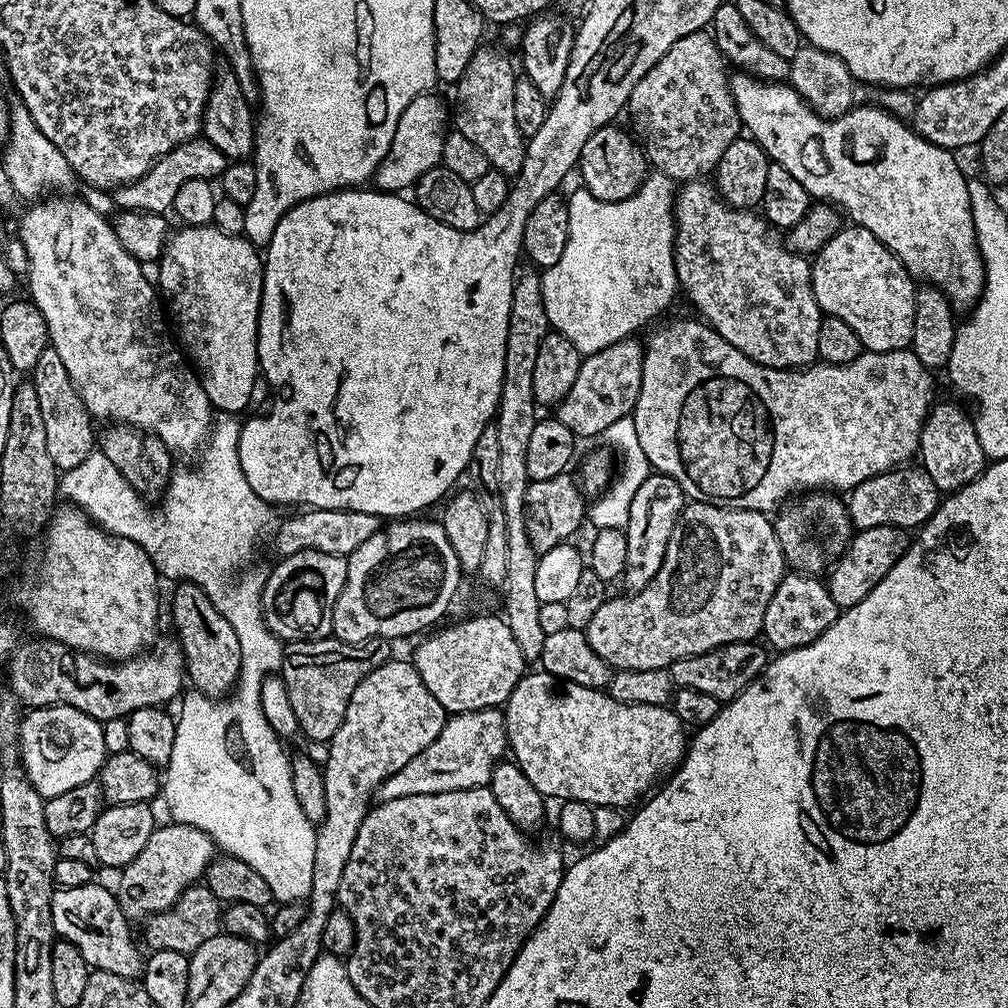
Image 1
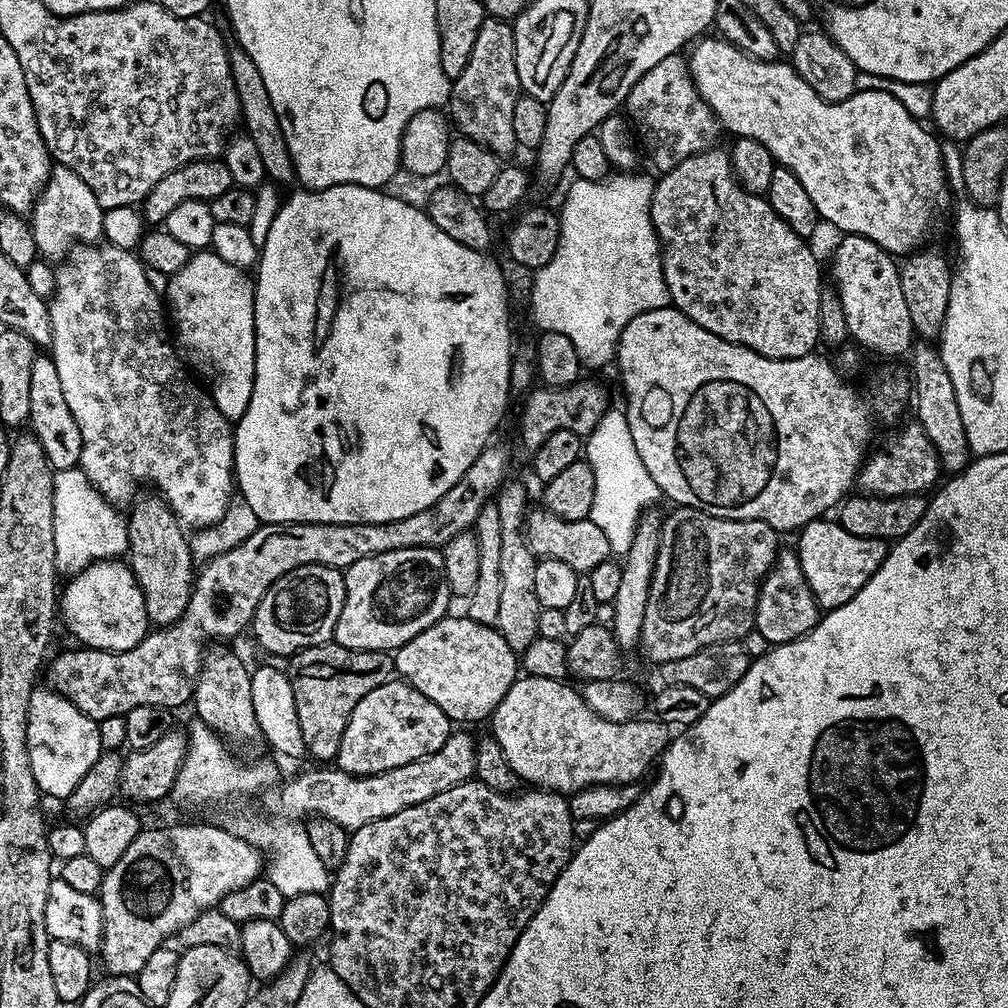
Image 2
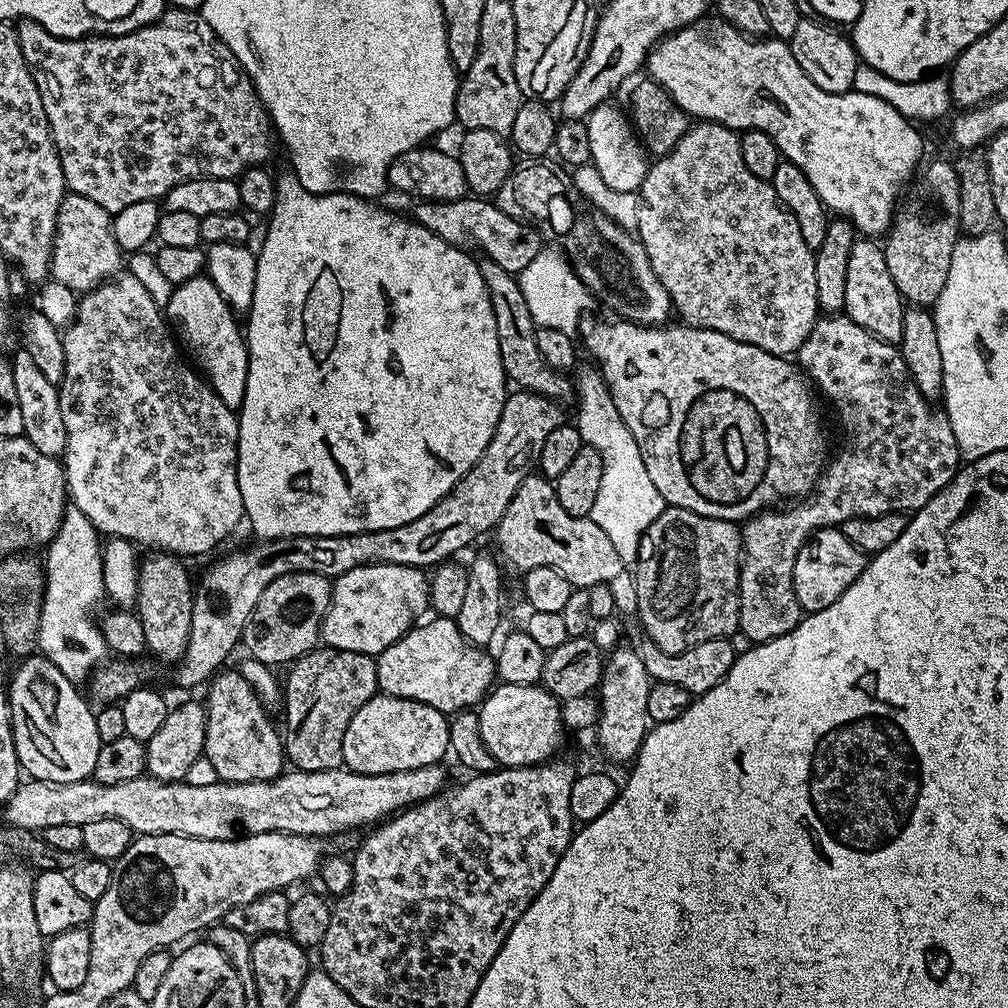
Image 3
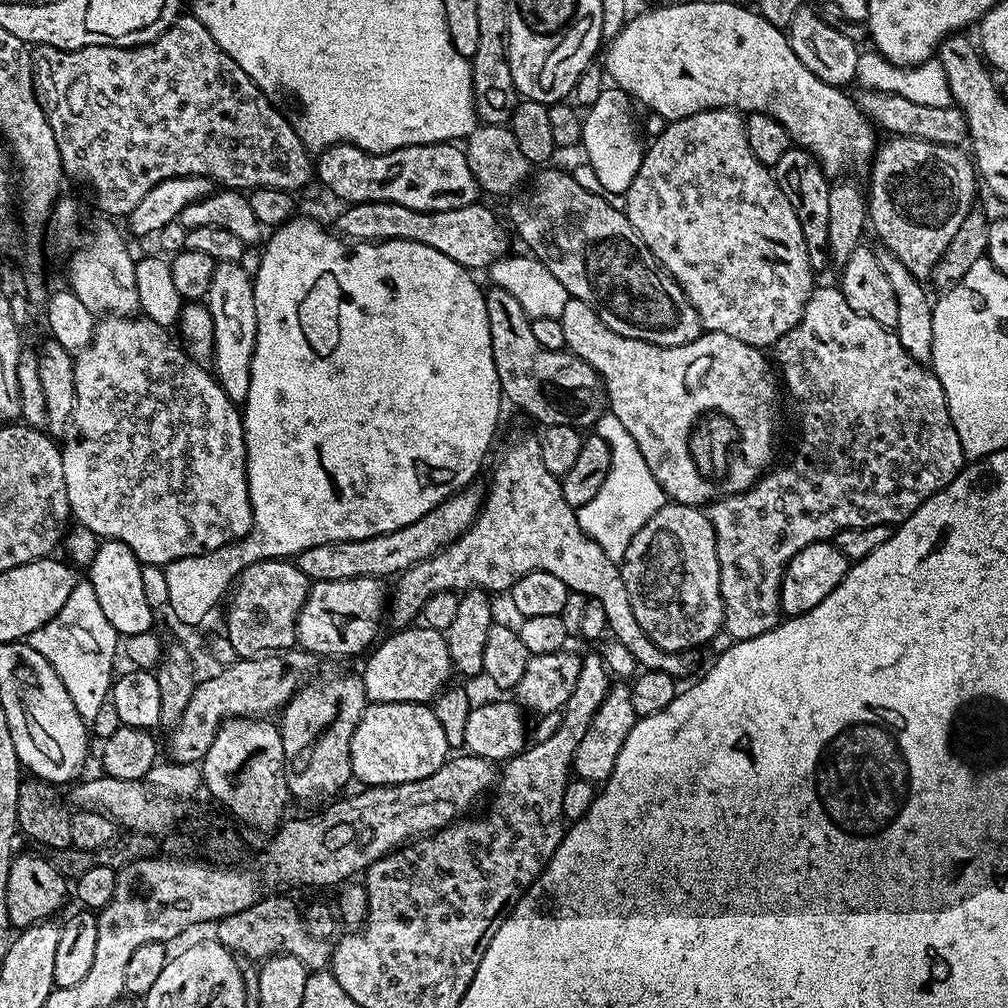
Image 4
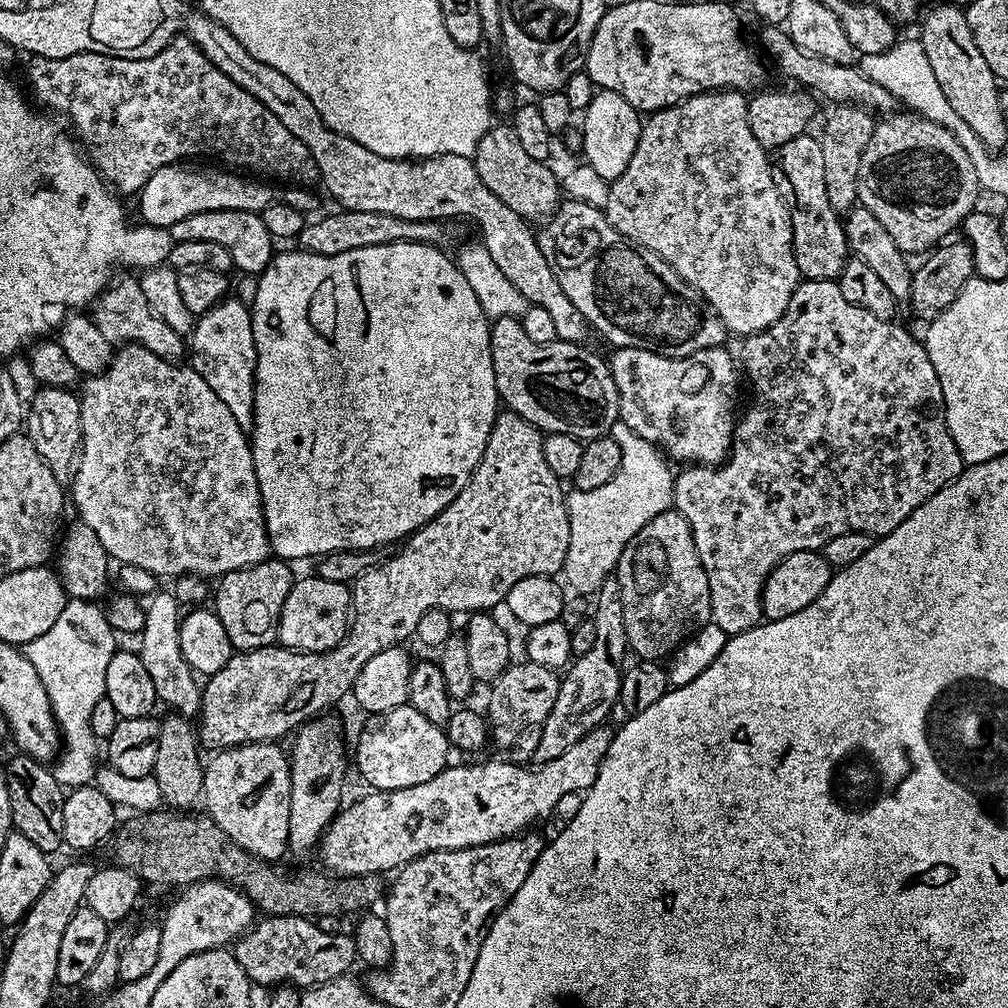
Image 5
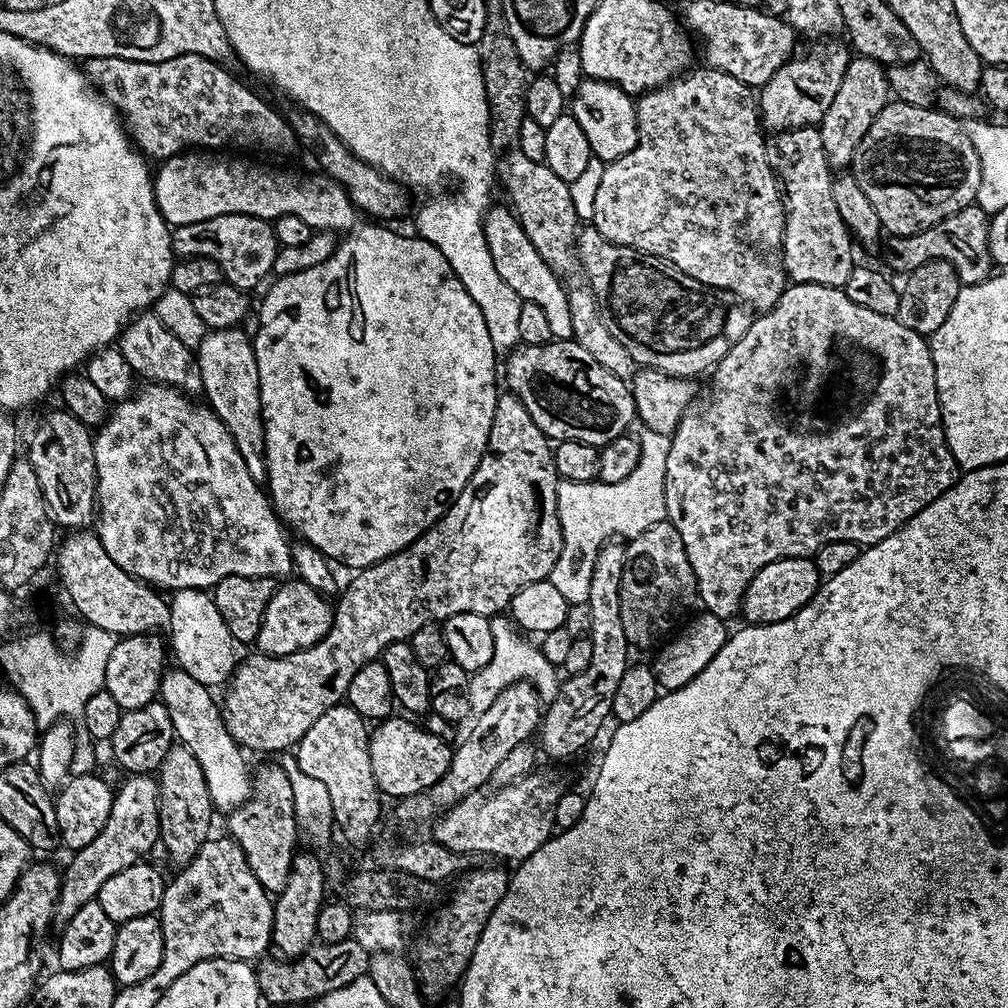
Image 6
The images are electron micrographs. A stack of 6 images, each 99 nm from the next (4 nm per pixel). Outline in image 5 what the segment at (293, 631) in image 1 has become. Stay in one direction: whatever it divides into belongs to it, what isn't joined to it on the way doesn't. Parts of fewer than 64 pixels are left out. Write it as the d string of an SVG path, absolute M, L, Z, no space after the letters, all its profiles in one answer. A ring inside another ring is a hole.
M269 558L261 564L219 577L217 584L220 585L214 588L214 611L236 652L252 652L256 648L266 648L277 643L282 606L294 583L294 575L288 568L291 567L285 561Z

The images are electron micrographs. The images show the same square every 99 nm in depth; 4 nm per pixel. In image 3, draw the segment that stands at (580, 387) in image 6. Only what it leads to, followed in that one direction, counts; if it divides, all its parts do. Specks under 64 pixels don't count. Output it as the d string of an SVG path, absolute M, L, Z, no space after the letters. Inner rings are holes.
M481 255L478 260L480 273L486 282L486 290L490 294L490 304L494 306L494 324L498 326L498 354L502 354L504 375L509 381L516 383L517 389L533 392L557 402L573 399L573 381L565 373L547 368L542 354L538 354L536 341L536 324L530 314L530 306L526 306L526 297L522 295L522 286L513 273L502 270L498 262L489 256Z

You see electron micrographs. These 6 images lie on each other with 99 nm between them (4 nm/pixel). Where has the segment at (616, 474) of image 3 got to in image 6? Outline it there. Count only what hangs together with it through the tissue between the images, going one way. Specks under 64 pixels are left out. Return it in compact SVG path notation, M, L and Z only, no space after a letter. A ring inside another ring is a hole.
M639 418L629 424L629 433L635 436L640 446L638 465L629 477L616 483L576 483L557 479L556 482L556 513L563 536L563 547L559 552L558 562L549 576L568 604L586 604L590 596L590 579L594 572L594 561L605 543L611 540L629 540L644 533L652 525L667 519L665 500L666 459L670 452L671 437L664 432L650 430Z

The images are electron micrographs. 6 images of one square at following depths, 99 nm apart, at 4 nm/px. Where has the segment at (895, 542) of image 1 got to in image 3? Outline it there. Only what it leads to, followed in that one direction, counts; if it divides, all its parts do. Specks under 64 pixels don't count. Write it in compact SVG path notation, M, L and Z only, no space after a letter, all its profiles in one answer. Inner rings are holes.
M839 527L819 528L808 537L808 541L798 550L798 558L794 558L794 594L798 598L801 609L811 614L818 610L826 610L830 602L838 602L846 590L862 574L866 563L866 553L846 534L842 534Z

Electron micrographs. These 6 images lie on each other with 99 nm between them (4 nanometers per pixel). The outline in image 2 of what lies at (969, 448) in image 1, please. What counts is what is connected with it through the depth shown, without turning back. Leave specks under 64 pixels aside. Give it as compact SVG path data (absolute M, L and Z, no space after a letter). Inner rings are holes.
M932 342L917 343L911 349L911 356L910 392L914 404L916 400L915 423L920 424L926 438L930 438L940 459L941 469L948 474L961 472L970 463L970 453L966 442L966 426L962 426L962 414L958 414L958 398L954 398L954 382L950 382L946 362L942 362L940 349Z

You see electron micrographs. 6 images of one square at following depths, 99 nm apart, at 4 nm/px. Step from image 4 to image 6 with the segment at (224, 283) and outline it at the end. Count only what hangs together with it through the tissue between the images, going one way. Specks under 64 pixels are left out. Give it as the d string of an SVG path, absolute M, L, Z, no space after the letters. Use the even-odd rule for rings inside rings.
M243 327L226 330L208 330L194 349L196 365L202 374L203 399L220 421L230 430L234 446L246 462L246 470L257 481L263 481L264 471L264 419L258 382L258 362L252 349L252 340Z

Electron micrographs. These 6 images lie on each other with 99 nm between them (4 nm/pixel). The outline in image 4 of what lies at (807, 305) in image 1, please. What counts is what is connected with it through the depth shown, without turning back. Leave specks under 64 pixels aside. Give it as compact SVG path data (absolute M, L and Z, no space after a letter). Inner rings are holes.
M707 108L705 112L690 114L681 120L665 123L662 134L655 136L651 141L652 145L649 143L645 147L642 166L638 166L638 174L634 174L634 182L630 182L627 192L623 193L622 211L642 238L642 242L646 242L650 254L654 254L660 267L676 279L686 298L690 298L704 332L730 334L730 338L738 338L738 342L746 342L755 348L768 350L778 342L778 338L782 338L782 334L798 326L814 287L814 281L812 281L814 269L806 254L802 226L798 226L798 214L794 214L794 206L790 206L790 198L782 194L773 169L767 164L758 162L758 158L754 158L754 150L750 150L750 142L746 142L745 123L745 117L730 108Z

